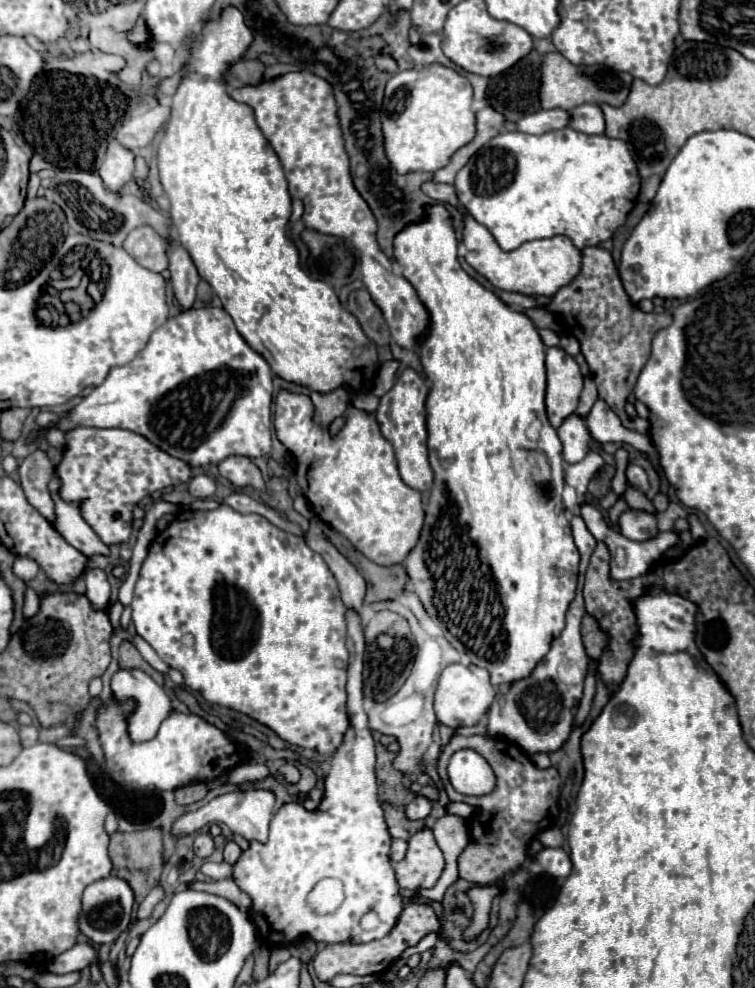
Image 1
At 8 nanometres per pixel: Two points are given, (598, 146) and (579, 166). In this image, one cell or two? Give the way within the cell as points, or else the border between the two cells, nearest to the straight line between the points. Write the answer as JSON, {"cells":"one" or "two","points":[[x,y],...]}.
{"cells":"one","points":[[590,158]]}

